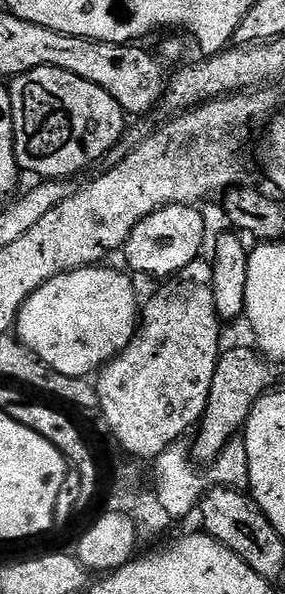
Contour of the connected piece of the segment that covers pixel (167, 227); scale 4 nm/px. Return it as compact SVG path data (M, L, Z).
M166 206L150 214L129 236L125 247L127 262L139 274L148 274L151 278L167 280L170 274L186 271L188 264L196 261L203 250L203 237L207 226L203 223L200 211L194 206Z

